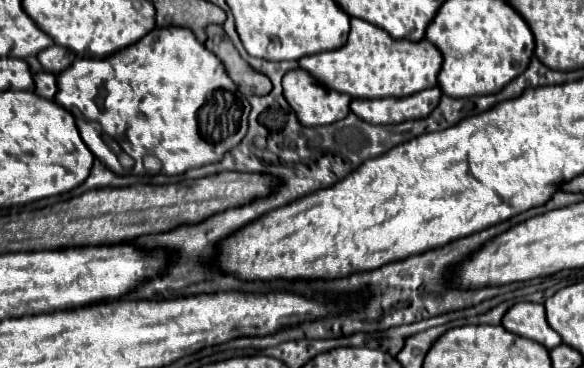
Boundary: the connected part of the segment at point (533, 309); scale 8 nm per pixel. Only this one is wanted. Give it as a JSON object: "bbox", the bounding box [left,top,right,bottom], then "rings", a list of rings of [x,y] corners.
{"bbox":[503,302,561,350],"rings":[[[533,302],[513,304],[503,316],[503,328],[507,328],[517,336],[535,340],[543,344],[547,350],[561,344],[561,336],[545,320],[543,304],[533,304]]]}

